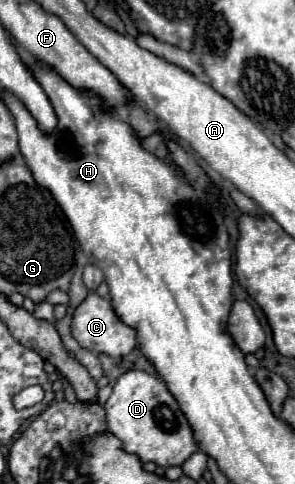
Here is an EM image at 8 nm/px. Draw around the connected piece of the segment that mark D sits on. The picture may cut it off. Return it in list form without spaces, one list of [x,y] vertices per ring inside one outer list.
[[[127,370],[115,380],[113,392],[105,402],[105,412],[107,428],[121,440],[123,450],[135,454],[141,462],[155,462],[165,468],[181,466],[197,452],[191,426],[159,376],[143,370]]]

